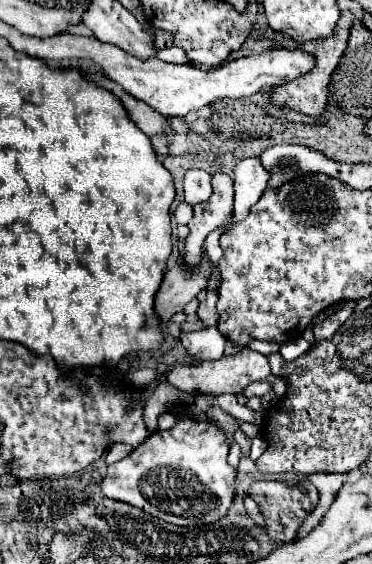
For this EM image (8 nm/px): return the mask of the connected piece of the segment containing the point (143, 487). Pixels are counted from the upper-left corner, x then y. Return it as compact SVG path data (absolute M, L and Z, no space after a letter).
M183 404L173 406L171 414L177 418L173 428L153 432L129 456L107 466L101 490L107 498L127 502L163 522L211 524L227 514L235 496L237 472L227 464L229 440L217 426L193 420Z

